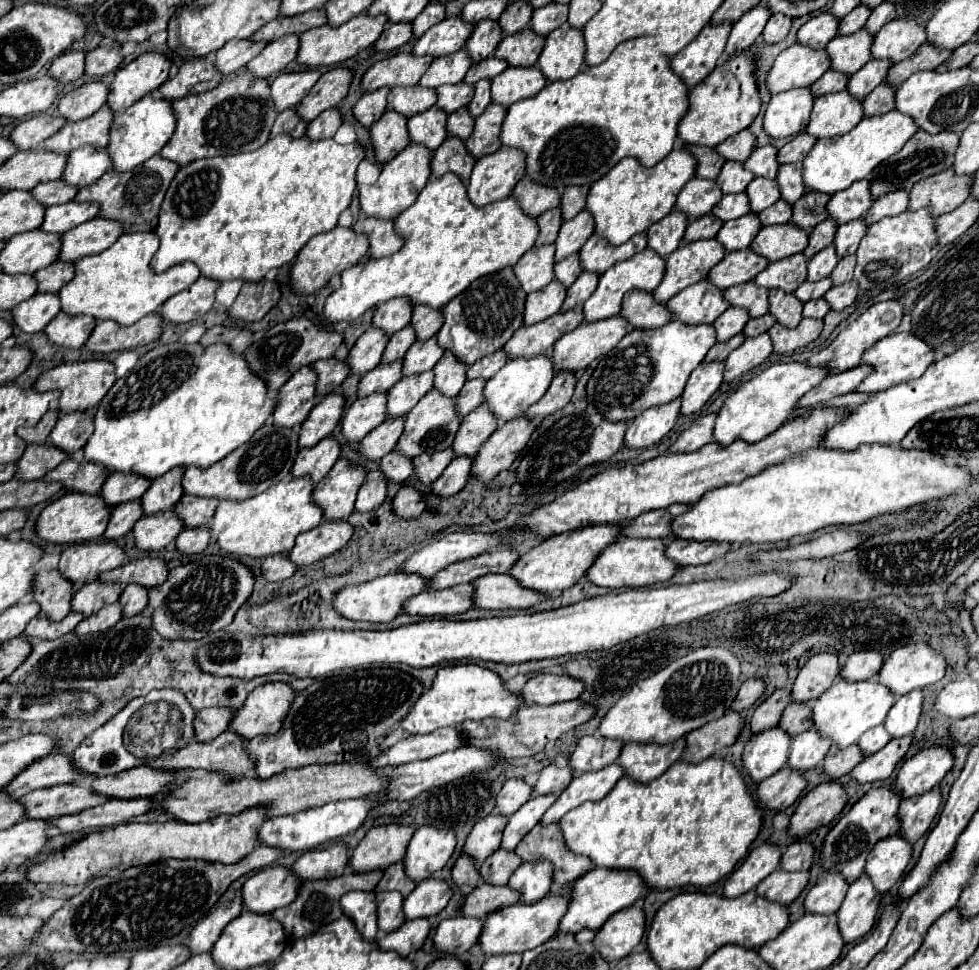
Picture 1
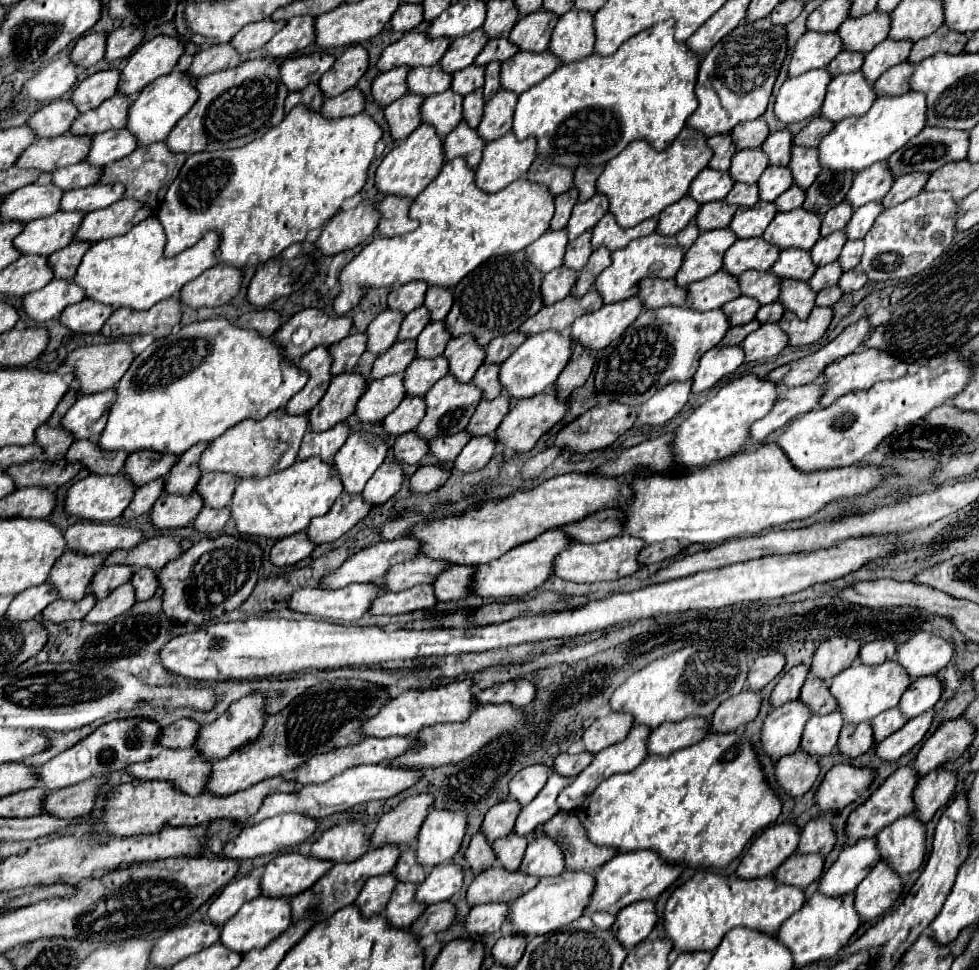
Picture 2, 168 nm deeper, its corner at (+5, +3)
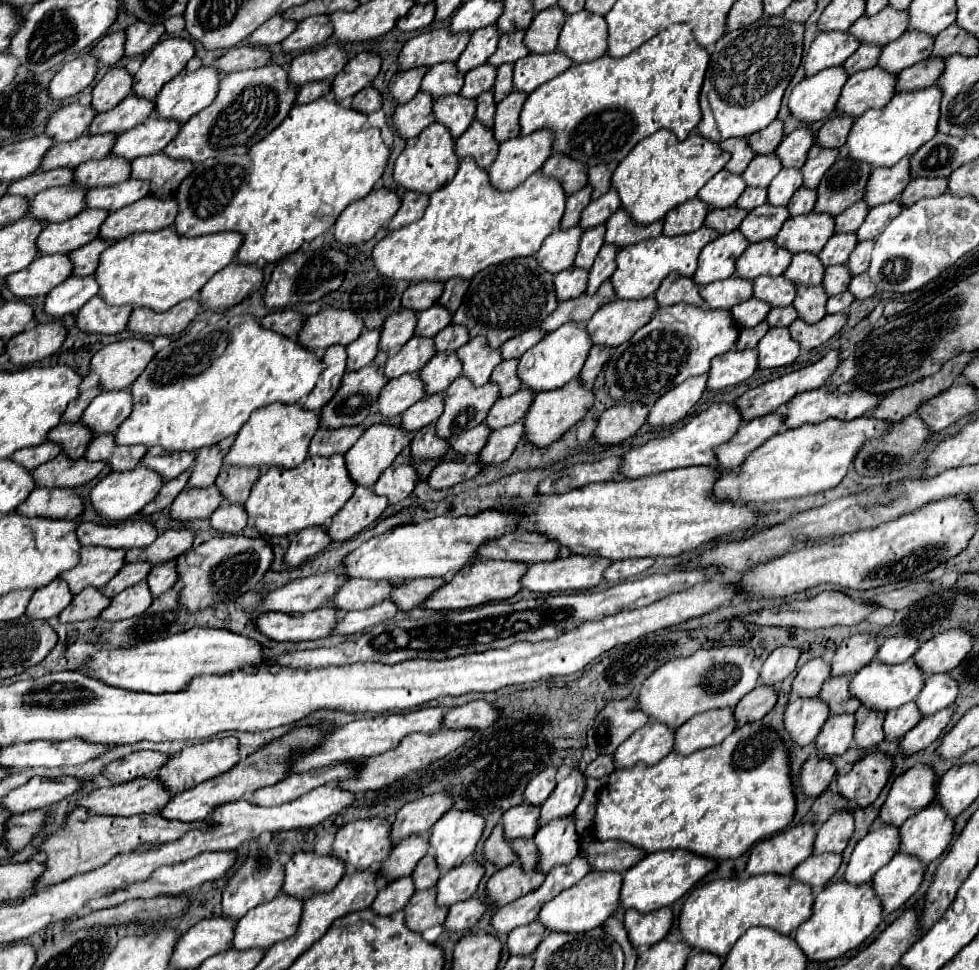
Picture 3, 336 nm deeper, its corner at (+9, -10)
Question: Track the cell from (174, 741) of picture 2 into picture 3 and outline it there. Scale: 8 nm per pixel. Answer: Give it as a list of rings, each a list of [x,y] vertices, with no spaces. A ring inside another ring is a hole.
[[[136,751],[136,753],[126,755],[124,759],[118,759],[110,765],[106,765],[102,769],[102,775],[110,781],[110,785],[126,783],[126,781],[138,779],[138,777],[154,775],[166,761],[168,761],[168,757],[164,753]]]

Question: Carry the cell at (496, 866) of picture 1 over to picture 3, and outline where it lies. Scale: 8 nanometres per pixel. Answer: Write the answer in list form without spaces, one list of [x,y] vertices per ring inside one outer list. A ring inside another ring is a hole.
[[[516,839],[516,841],[512,841],[512,849],[518,853],[518,859],[520,859],[520,865],[524,871],[536,869],[538,849],[532,839]]]

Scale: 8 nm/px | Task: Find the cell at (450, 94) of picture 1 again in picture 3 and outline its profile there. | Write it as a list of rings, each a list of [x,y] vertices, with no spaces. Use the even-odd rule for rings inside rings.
[[[484,63],[466,73],[466,81],[460,93],[464,93],[464,97],[478,97],[480,93],[492,89],[494,81],[496,81],[496,67]]]

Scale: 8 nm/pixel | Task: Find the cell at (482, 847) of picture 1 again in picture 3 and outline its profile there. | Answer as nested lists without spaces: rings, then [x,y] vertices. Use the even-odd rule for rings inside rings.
[[[516,805],[504,813],[504,833],[510,841],[518,837],[534,837],[540,829],[540,805]]]

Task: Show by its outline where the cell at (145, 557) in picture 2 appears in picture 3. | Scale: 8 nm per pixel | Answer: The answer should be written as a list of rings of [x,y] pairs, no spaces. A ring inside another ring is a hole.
[[[168,529],[158,535],[158,539],[144,549],[130,549],[126,553],[128,563],[150,561],[152,565],[168,559],[176,559],[192,547],[194,531],[192,529]]]

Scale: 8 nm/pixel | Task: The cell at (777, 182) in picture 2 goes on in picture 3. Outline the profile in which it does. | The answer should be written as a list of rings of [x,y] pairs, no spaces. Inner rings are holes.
[[[782,169],[776,179],[768,187],[768,203],[772,205],[788,205],[794,191],[802,187],[800,169]]]

